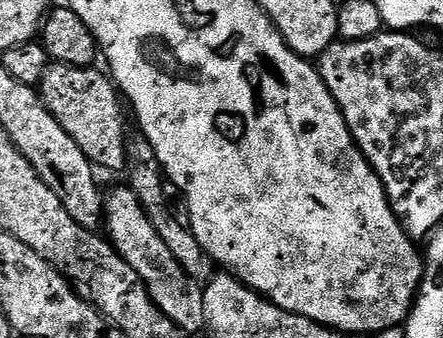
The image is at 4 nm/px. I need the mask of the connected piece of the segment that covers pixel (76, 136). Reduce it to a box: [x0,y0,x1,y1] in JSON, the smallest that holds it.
[39,62,129,172]

